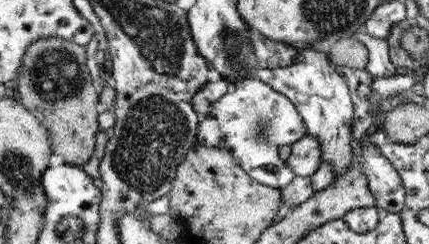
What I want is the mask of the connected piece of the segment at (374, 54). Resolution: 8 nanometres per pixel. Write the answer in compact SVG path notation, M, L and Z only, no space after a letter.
M362 28L357 34L358 39L365 44L368 51L366 69L375 77L385 78L397 75L396 66L389 57L388 42L385 39L374 37Z

